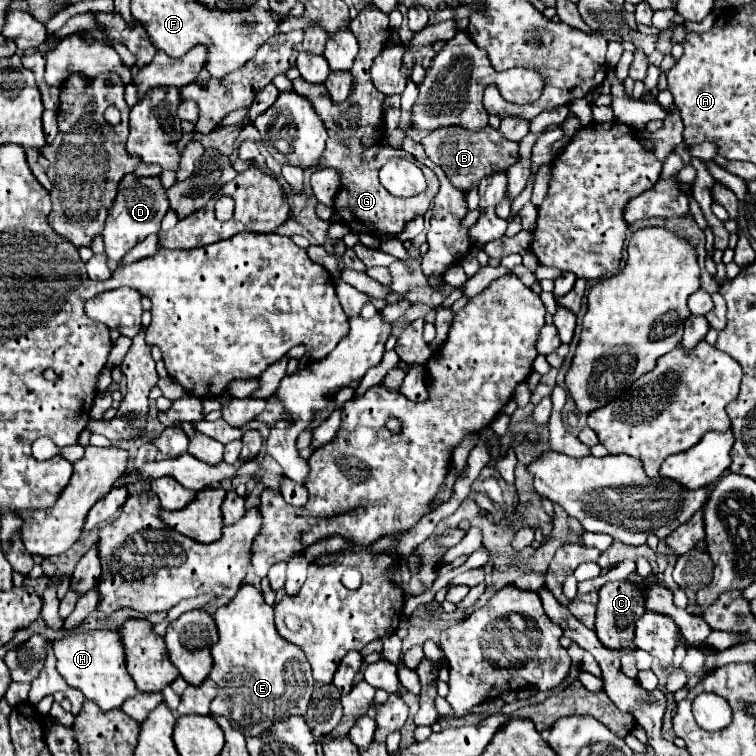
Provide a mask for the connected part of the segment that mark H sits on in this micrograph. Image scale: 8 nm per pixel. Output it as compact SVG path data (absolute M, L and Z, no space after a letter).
M88 631L88 633L66 633L54 639L54 653L58 659L58 673L64 681L82 691L88 701L94 701L102 711L120 707L126 699L136 697L138 689L134 679L126 671L126 657L120 633L112 631Z

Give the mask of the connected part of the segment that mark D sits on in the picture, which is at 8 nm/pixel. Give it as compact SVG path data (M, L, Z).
M126 175L120 181L118 187L118 197L112 205L112 209L108 211L108 221L104 227L104 245L106 245L106 257L108 257L108 267L110 271L114 271L122 257L140 241L144 241L150 233L160 231L160 223L168 211L168 199L164 197L164 187L160 185L158 177L134 177L134 175Z

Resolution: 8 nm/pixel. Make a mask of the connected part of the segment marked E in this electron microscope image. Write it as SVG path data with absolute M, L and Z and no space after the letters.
M244 585L226 607L220 607L214 613L214 619L218 625L220 639L212 647L214 667L212 667L210 679L218 685L220 693L210 705L212 717L220 717L220 715L226 717L246 737L256 737L256 735L264 733L266 719L274 719L276 713L280 713L280 717L292 717L292 715L304 717L310 697L312 697L312 691L314 691L314 679L312 679L310 665L306 663L304 653L300 653L300 647L288 643L286 639L282 639L278 635L278 631L274 627L274 607L264 603L262 593L258 589L254 589L252 585Z

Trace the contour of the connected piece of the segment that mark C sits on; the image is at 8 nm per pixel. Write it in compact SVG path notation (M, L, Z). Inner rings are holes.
M630 581L608 583L600 589L596 611L596 635L608 649L634 649L634 623L644 613L644 587Z

